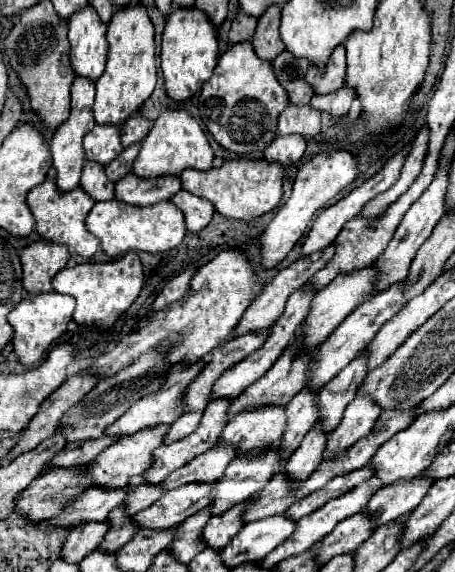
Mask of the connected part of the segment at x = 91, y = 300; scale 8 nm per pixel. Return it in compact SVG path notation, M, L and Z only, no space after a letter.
M129 253L109 263L83 263L59 271L53 279L53 289L63 295L71 295L77 301L73 321L81 327L109 331L115 321L131 307L143 287L143 265L135 253Z

